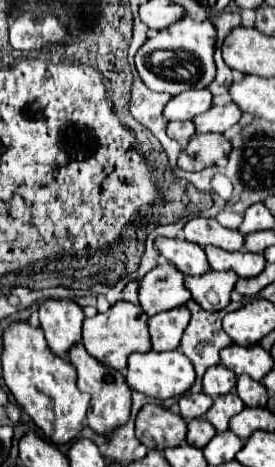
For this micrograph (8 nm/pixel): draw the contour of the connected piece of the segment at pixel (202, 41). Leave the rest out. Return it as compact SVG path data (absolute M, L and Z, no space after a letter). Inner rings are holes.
M182 17L180 21L172 23L166 29L160 29L156 35L146 39L146 43L134 55L136 71L140 79L144 81L144 85L152 91L164 91L170 95L178 95L188 89L204 89L212 83L214 73L216 73L216 65L212 59L214 41L216 41L216 29L208 19L196 21L192 17ZM154 51L172 51L174 55L168 61L152 63L150 57Z

